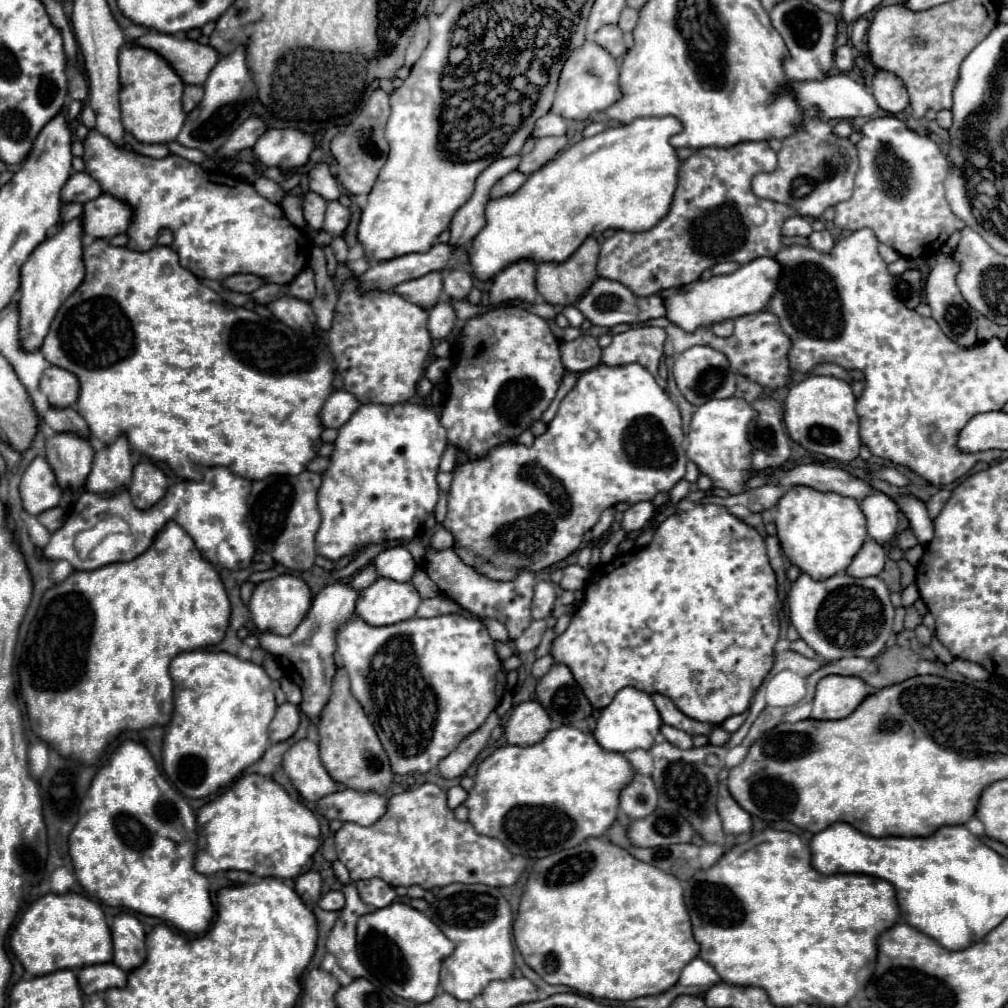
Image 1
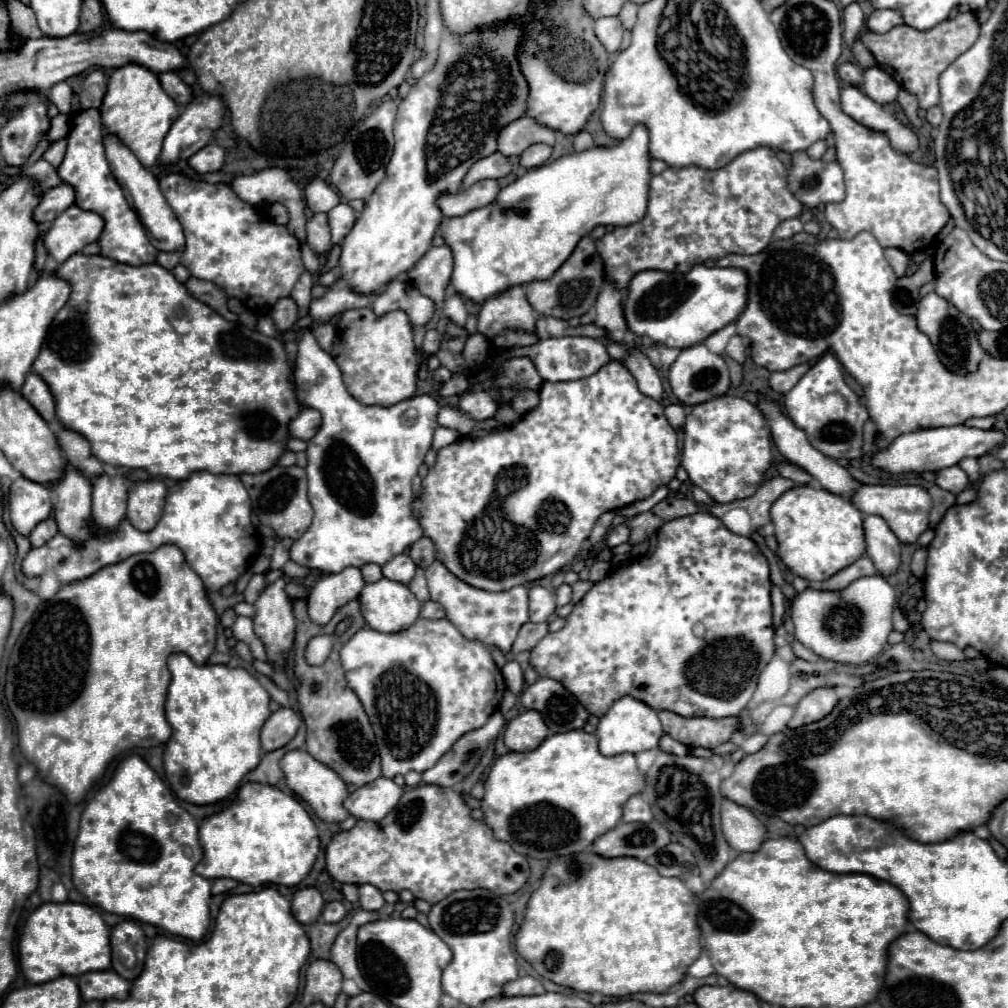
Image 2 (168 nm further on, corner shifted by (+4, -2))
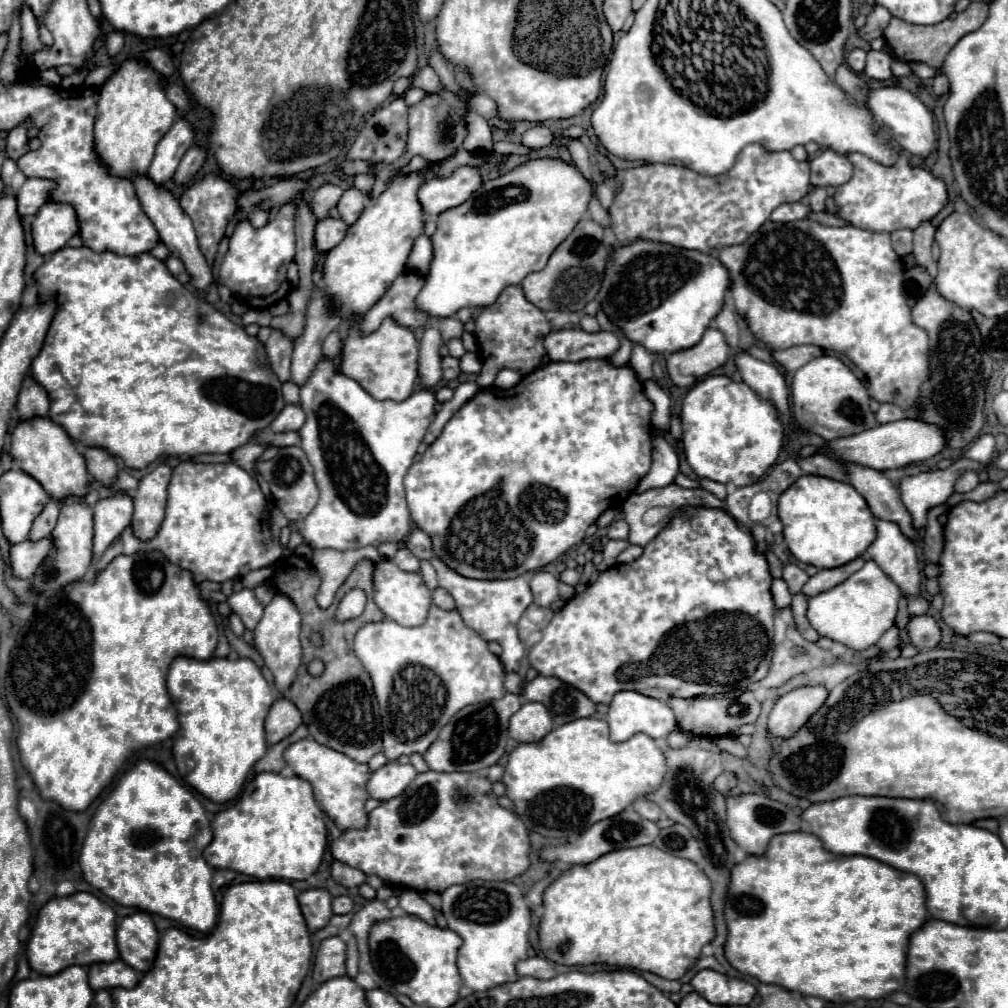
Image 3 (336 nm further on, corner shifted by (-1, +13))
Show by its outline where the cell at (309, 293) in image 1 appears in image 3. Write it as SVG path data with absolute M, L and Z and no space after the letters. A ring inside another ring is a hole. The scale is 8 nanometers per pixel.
M272 330L270 338L266 340L266 356L270 360L270 366L274 374L280 378L280 382L290 380L290 358L292 358L292 338L282 334L280 330Z

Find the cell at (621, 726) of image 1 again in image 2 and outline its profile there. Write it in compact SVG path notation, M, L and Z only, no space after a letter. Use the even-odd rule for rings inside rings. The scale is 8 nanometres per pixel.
M621 697L617 703L611 705L607 715L599 719L597 737L599 737L599 749L603 755L641 753L647 749L655 749L659 745L659 739L663 737L663 729L661 729L661 721L655 709L647 707L645 703L633 697Z

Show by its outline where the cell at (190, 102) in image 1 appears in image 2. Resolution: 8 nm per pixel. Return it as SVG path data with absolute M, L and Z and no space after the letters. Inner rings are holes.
M167 71L167 73L157 73L157 79L163 87L163 91L175 101L179 103L181 107L185 107L189 101L191 101L191 91L189 87L181 81L179 75L175 75L173 71Z

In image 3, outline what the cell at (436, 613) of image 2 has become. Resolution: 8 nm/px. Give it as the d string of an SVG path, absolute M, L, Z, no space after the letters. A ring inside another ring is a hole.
M436 588L432 592L432 602L442 610L452 610L454 608L454 598L444 588Z

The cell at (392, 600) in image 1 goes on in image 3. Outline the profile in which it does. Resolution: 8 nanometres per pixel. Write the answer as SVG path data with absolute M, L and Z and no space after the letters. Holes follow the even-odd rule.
M380 560L374 568L374 602L386 618L398 622L400 626L420 626L428 616L432 592L424 586L420 574L404 572L392 560Z

